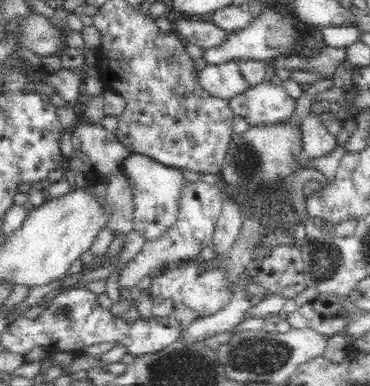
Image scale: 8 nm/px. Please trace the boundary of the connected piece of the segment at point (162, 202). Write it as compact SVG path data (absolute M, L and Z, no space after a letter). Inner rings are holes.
M132 152L121 161L120 167L132 192L134 230L142 238L154 240L160 234L164 234L164 230L177 220L177 199L185 184L188 183L184 178L183 170L169 168L148 156Z

